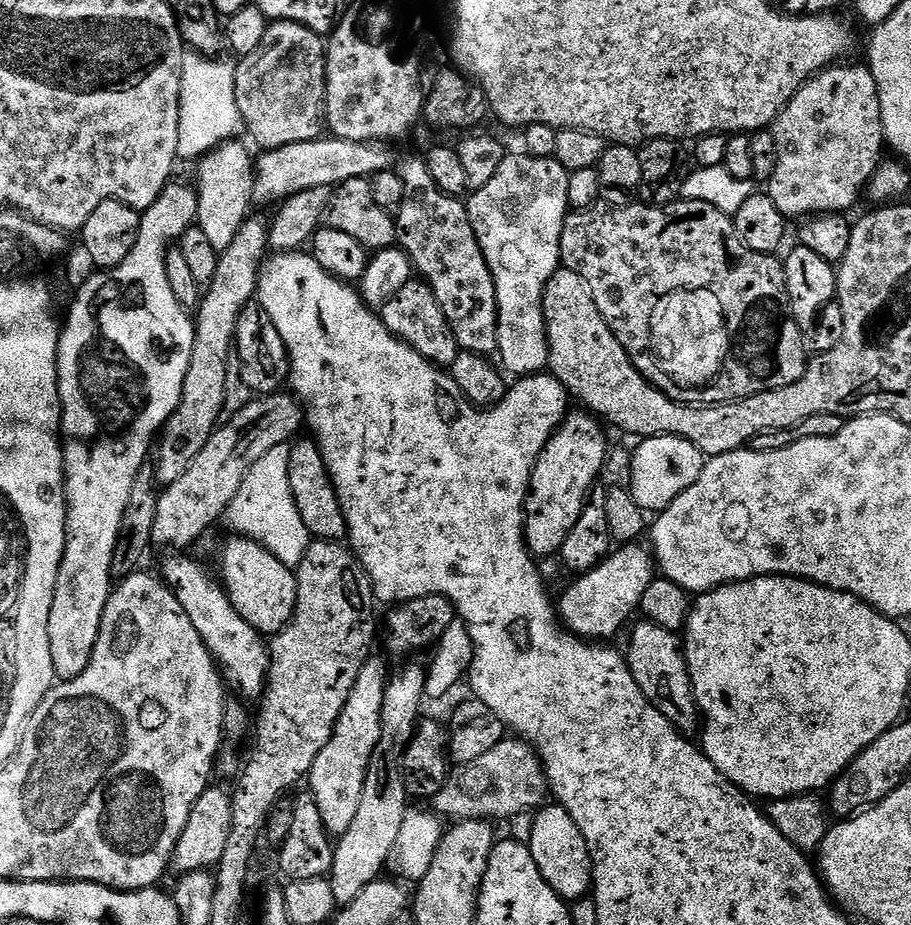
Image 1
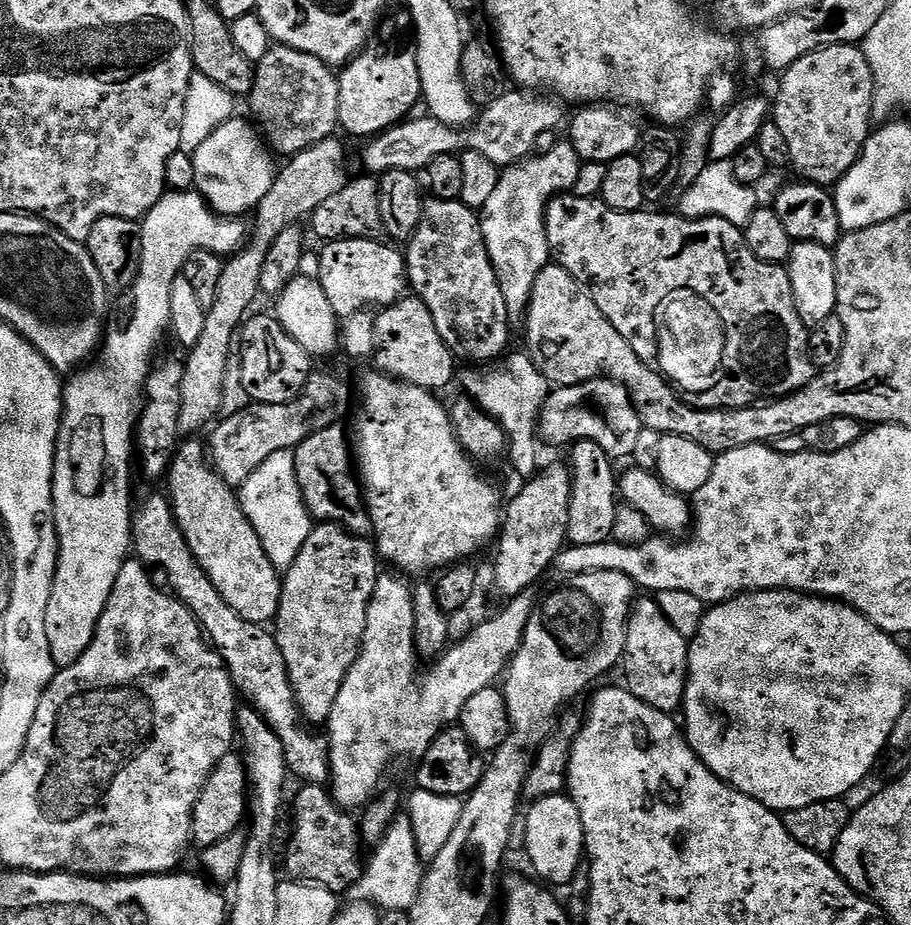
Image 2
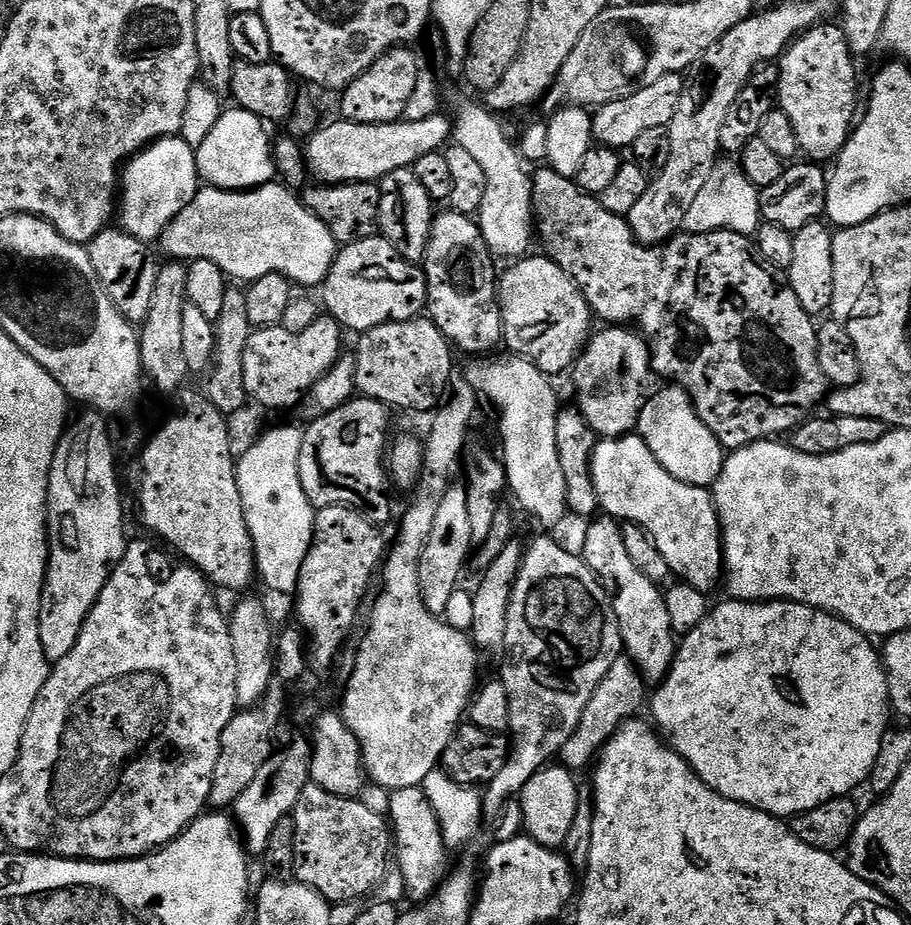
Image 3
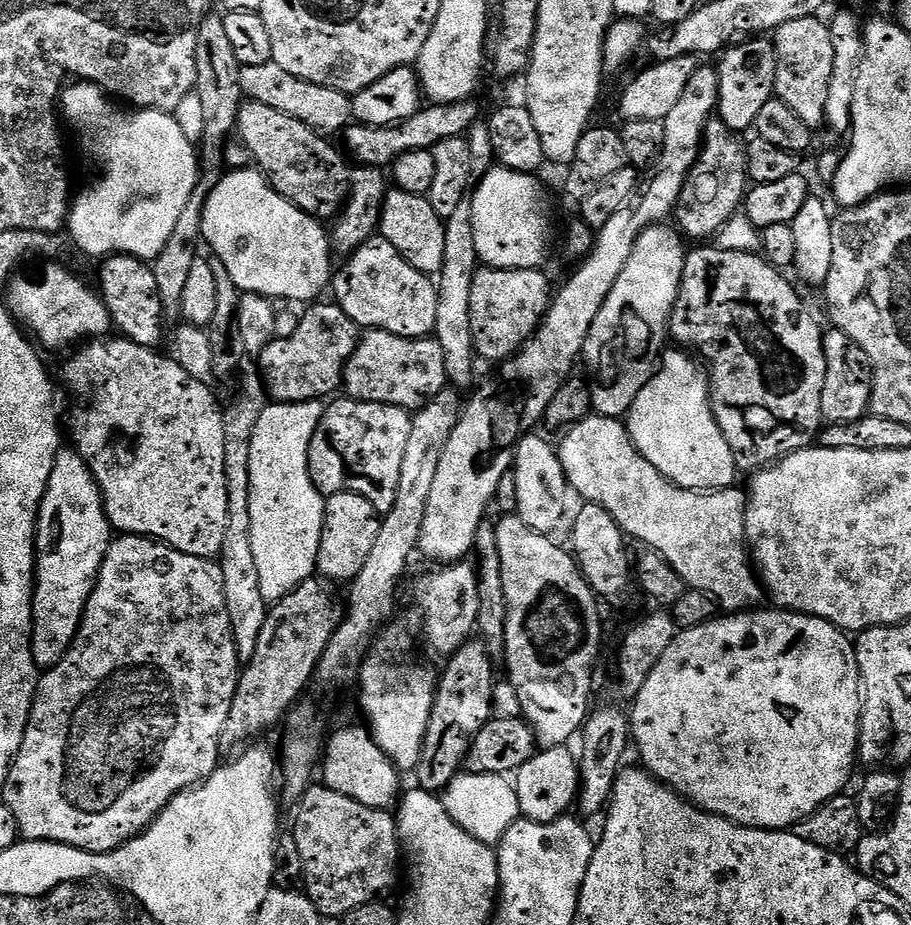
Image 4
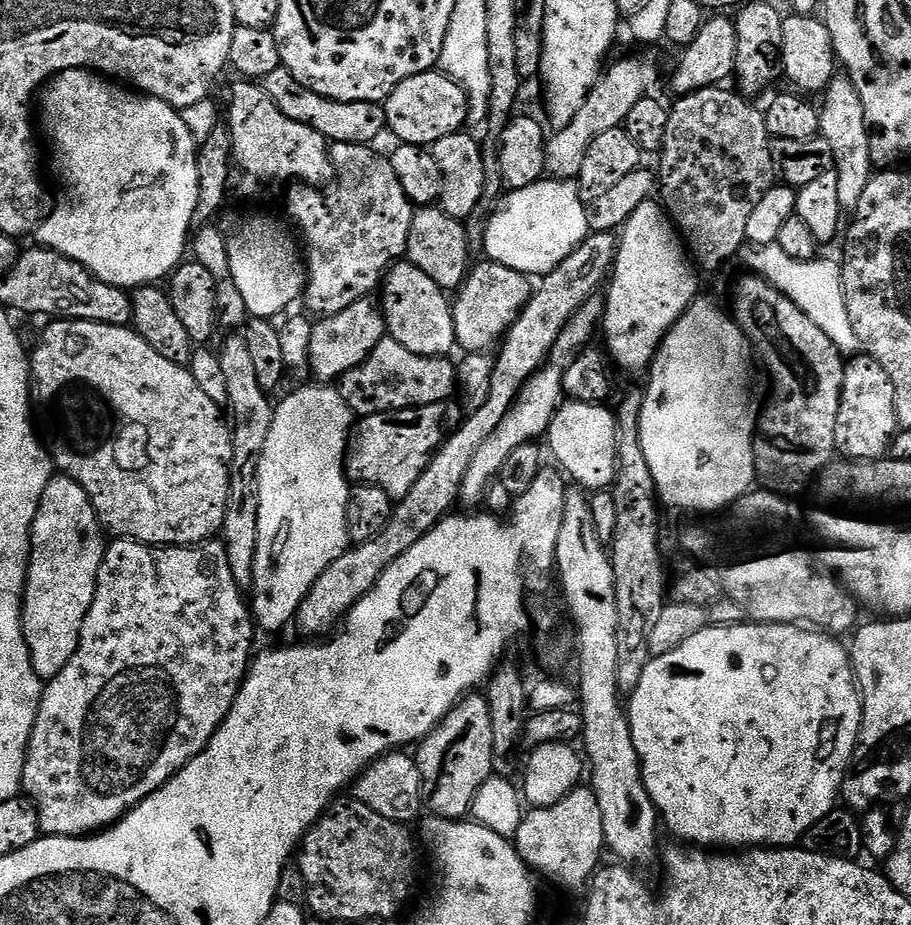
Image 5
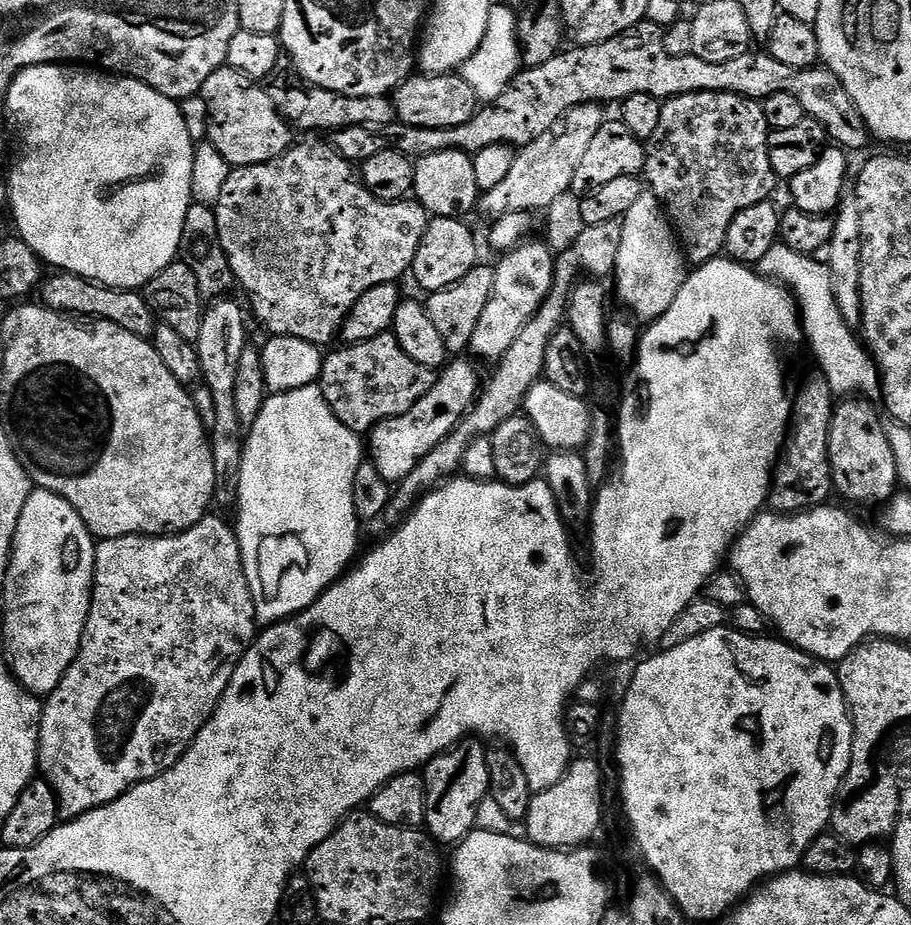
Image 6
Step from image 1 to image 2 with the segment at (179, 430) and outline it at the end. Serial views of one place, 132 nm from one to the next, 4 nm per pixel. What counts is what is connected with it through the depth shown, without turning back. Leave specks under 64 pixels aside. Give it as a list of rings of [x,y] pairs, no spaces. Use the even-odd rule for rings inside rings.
[[[331,136],[309,150],[300,151],[285,163],[287,165],[283,169],[281,167],[277,171],[272,188],[254,209],[256,225],[252,228],[252,241],[237,256],[229,255],[225,259],[214,306],[207,308],[202,334],[198,342],[187,349],[188,360],[183,361],[181,433],[200,434],[196,432],[202,431],[204,427],[207,429],[225,411],[224,391],[228,388],[228,367],[234,364],[234,345],[238,333],[246,317],[253,311],[252,303],[256,296],[261,295],[262,262],[266,262],[270,246],[274,246],[282,230],[297,227],[302,218],[311,217],[312,212],[326,202],[331,194],[336,194],[347,184],[348,174],[345,174],[342,164],[346,154],[341,142],[336,139]]]

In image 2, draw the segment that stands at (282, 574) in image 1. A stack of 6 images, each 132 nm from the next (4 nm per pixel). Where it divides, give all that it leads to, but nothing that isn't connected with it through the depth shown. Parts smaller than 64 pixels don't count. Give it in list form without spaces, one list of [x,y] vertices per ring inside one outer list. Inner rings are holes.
[[[188,438],[181,443],[176,457],[172,460],[172,468],[167,474],[166,495],[172,505],[172,512],[176,515],[178,526],[182,530],[194,558],[198,558],[198,566],[202,566],[206,578],[210,578],[210,582],[214,582],[214,590],[218,590],[218,594],[222,594],[222,598],[226,598],[226,606],[230,606],[230,610],[242,614],[242,618],[246,618],[246,622],[271,625],[276,619],[282,602],[281,569],[276,569],[279,567],[266,554],[250,518],[246,518],[246,514],[242,510],[239,495],[218,475],[215,467],[210,463],[210,456],[205,445],[203,448],[196,440],[199,439]]]

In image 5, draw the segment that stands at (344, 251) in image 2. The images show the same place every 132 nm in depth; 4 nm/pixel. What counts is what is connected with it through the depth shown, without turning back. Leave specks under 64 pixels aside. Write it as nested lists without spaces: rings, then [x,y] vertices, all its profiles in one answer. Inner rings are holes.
[[[397,262],[388,269],[382,287],[378,292],[378,303],[384,314],[384,326],[387,335],[397,340],[406,350],[414,350],[414,354],[423,356],[448,356],[451,348],[457,347],[456,335],[454,334],[454,318],[452,317],[452,304],[446,297],[445,289],[440,288],[434,278],[426,278],[418,266],[407,262]]]

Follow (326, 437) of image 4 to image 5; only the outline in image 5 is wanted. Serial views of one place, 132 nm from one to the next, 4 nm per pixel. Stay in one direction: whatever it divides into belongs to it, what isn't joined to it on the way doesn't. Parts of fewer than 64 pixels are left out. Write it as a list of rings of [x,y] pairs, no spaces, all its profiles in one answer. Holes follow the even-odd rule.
[[[431,404],[363,417],[353,427],[348,437],[348,450],[344,453],[344,470],[349,481],[378,486],[386,490],[394,502],[410,494],[410,486],[418,482],[422,470],[426,470],[432,459],[432,453],[445,439],[446,409],[444,404]]]

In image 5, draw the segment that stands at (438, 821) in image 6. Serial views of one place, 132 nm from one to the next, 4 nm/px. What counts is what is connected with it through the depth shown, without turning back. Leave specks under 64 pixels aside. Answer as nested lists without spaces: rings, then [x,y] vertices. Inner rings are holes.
[[[465,694],[439,726],[419,741],[416,750],[414,759],[422,778],[423,807],[443,820],[464,820],[472,811],[478,790],[493,776],[492,763],[497,759],[487,695]]]

